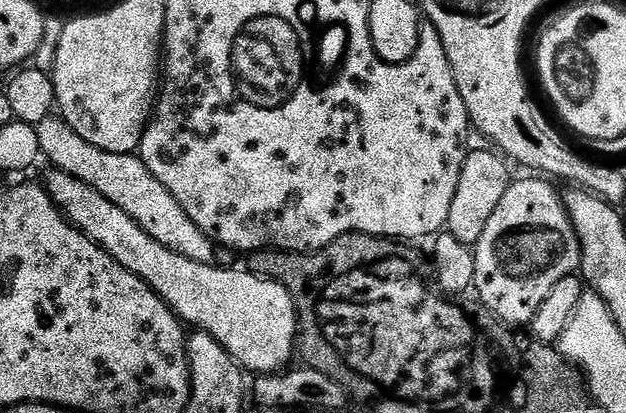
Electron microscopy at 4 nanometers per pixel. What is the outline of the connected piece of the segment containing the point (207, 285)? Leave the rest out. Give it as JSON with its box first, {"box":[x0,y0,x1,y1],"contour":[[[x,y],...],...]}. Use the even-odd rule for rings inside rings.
{"box":[42,168,298,375],"contour":[[[52,168],[49,171],[42,182],[52,202],[59,207],[64,217],[79,228],[91,242],[96,242],[109,256],[118,260],[122,268],[134,272],[134,276],[143,280],[176,313],[181,323],[189,327],[192,325],[192,328],[204,330],[210,336],[214,336],[214,340],[218,340],[218,344],[222,344],[222,348],[226,348],[226,352],[234,356],[236,363],[244,367],[245,371],[252,373],[253,370],[253,375],[275,374],[283,371],[291,363],[288,361],[291,360],[292,354],[294,358],[294,347],[298,342],[298,315],[296,303],[293,302],[290,292],[281,282],[261,278],[259,274],[251,273],[244,268],[215,270],[215,265],[190,260],[166,248],[166,244],[158,244],[158,240],[154,240],[154,236],[146,233],[134,220],[130,220],[130,216],[126,216],[126,212],[122,212],[118,204],[110,204],[110,200],[106,200],[102,192],[94,192],[90,184],[70,176],[64,170]]]}

